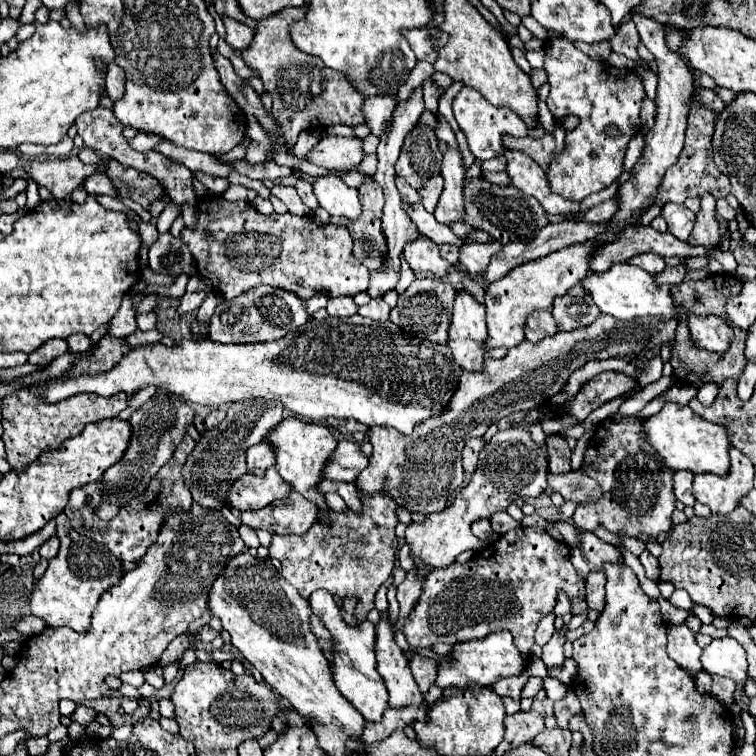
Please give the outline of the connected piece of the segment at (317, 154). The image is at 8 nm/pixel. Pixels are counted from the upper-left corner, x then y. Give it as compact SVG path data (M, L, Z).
M323 136L319 144L305 156L307 162L323 166L327 170L351 170L363 158L359 138Z

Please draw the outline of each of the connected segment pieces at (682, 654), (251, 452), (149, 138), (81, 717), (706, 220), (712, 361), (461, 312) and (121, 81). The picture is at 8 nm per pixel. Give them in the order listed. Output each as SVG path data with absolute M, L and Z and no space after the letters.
M685 624L679 626L669 626L667 628L667 654L671 660L675 660L683 670L689 674L699 674L699 654L703 652L699 644L695 642L695 632L691 632Z
M259 442L255 446L251 446L245 452L245 462L247 462L247 472L253 472L255 468L259 470L267 470L275 464L275 458L271 454L271 446L267 446L267 442Z
M139 132L133 140L129 140L129 146L137 152L147 152L151 150L151 144L155 144L155 140L161 140L159 136L155 134L145 134L145 132Z
M77 706L77 710L69 716L73 722L77 720L81 726L87 726L93 722L93 718L97 716L97 712L93 708L85 708L85 706Z
M701 198L701 210L697 214L695 228L687 240L689 246L703 246L705 250L713 250L719 244L719 224L715 216L715 198Z
M679 320L677 338L675 338L673 350L671 350L671 354L673 354L671 356L673 374L677 376L677 380L679 382L691 382L691 384L695 384L699 388L701 382L717 382L717 384L721 384L729 376L737 378L743 372L745 364L747 364L747 360L743 356L743 342L745 342L747 334L745 334L745 330L739 330L739 328L733 328L733 334L735 334L735 338L731 340L729 350L723 352L723 354L709 352L709 350L699 350L693 342L689 342L689 326L687 324L681 324L681 320Z
M457 290L447 346L461 368L481 370L485 356L483 338L487 338L485 306L479 304L467 290Z
M117 64L107 66L107 78L105 78L105 92L107 96L117 102L125 94L125 74Z

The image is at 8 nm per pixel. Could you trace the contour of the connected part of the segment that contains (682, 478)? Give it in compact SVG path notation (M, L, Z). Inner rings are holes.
M681 470L681 472L675 472L673 474L673 492L675 492L675 498L679 502L683 502L685 506L693 506L695 504L695 498L693 498L693 492L691 492L691 484L693 484L693 472L689 470Z

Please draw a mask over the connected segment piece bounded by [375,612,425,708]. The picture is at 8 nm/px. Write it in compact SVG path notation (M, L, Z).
M387 612L381 614L381 622L377 624L377 672L385 680L389 692L389 706L423 706L423 694L415 686L411 678L411 670L407 670L407 658L403 650L393 640L393 626L387 620Z

